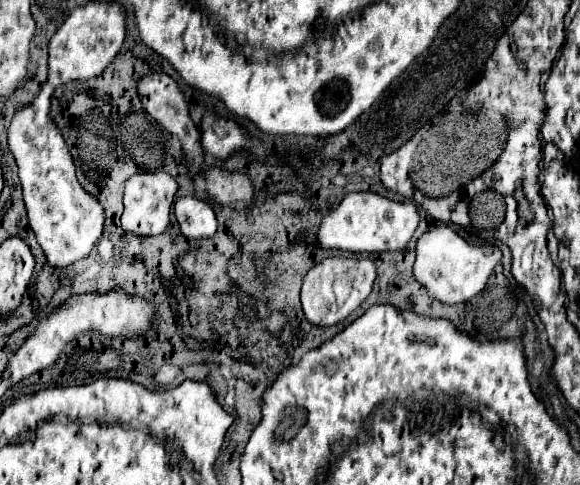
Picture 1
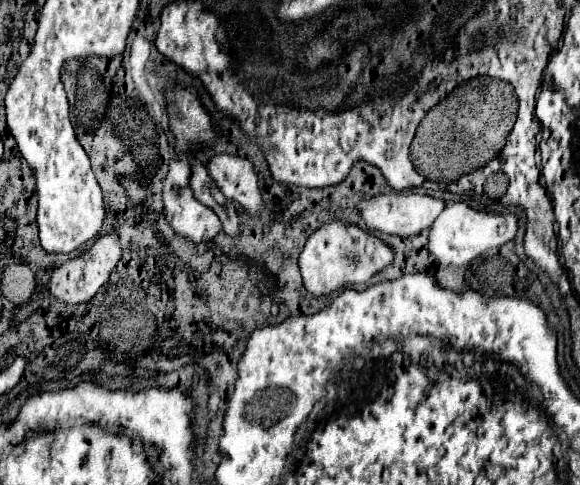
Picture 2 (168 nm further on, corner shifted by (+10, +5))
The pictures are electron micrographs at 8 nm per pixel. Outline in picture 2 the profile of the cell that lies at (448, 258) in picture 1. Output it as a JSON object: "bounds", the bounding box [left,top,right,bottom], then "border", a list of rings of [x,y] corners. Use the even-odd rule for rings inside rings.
{"bounds":[428,202,518,268],"border":[[[464,202],[448,204],[428,234],[428,252],[434,258],[434,266],[438,268],[466,268],[484,252],[510,242],[516,234],[518,220],[514,214],[492,214],[470,208]]]}

